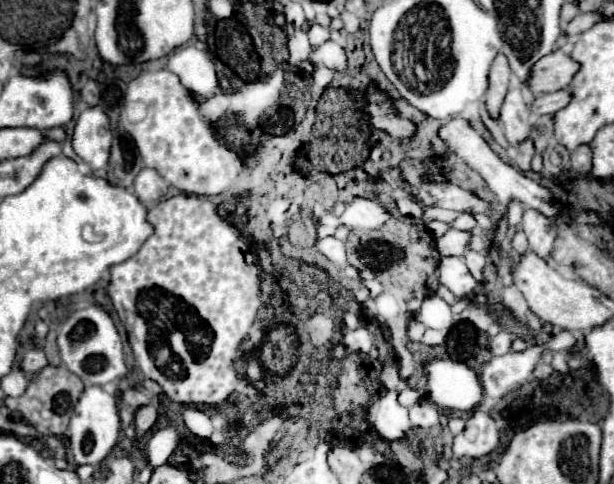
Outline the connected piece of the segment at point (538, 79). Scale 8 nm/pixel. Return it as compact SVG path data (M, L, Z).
M555 49L553 53L541 57L531 67L525 87L533 95L537 95L537 93L553 93L553 91L569 87L575 71L579 71L579 65L567 53Z

